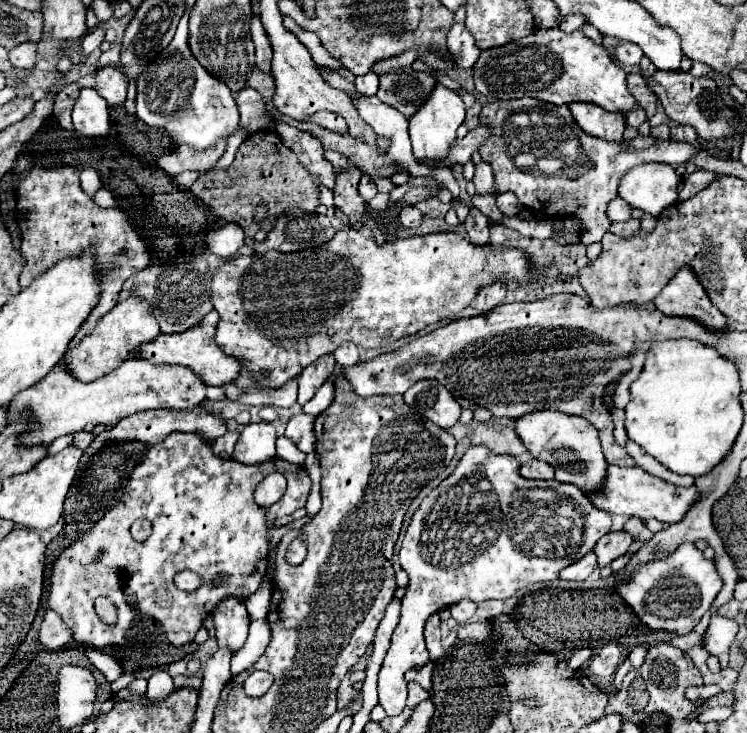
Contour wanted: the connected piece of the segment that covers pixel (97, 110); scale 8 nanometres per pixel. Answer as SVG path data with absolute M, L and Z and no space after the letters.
M80 88L72 110L74 128L84 136L106 136L110 128L108 104L94 88Z

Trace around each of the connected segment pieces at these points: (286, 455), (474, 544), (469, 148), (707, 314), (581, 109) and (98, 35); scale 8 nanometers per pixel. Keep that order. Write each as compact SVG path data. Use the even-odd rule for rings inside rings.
M280 436L276 440L276 456L284 458L288 462L296 462L296 464L304 464L306 454L302 454L294 442L290 442L286 436Z
M472 446L456 466L456 470L434 488L414 512L398 554L400 566L408 572L410 584L402 598L400 624L394 630L390 650L378 674L380 706L388 716L396 716L406 706L406 670L424 666L428 662L428 650L424 646L424 622L432 612L444 610L462 598L470 598L476 604L484 600L506 600L518 592L530 592L536 584L556 580L560 570L586 556L596 542L610 532L610 514L594 508L580 488L572 484L560 484L556 480L524 480L518 476L518 462L510 456L492 456L486 448ZM546 490L554 490L554 498Z
M478 126L474 130L468 132L466 138L462 140L454 140L452 142L452 148L448 152L448 156L444 160L440 160L438 166L454 166L454 164L464 164L470 160L472 152L480 148L480 144L488 138L488 128L484 126Z
M680 268L680 272L654 298L654 304L656 310L666 316L690 316L714 332L728 328L726 318L716 306L710 304L704 288L694 278L690 268Z
M580 102L570 104L568 108L572 110L572 116L578 122L578 126L590 136L612 142L622 140L622 132L626 128L622 112L608 112L604 108L596 108L596 104L580 104Z
M96 28L96 32L90 32L82 38L82 50L84 54L90 54L92 50L96 50L100 46L100 42L104 40L104 34L106 34L106 28Z

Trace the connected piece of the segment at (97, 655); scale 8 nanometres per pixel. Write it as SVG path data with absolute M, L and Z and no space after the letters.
M82 646L82 650L84 650L84 654L86 654L86 658L106 676L106 680L108 682L114 682L120 674L122 674L122 668L120 668L120 664L112 658L112 656L108 656L108 654L102 654L102 652L98 652L98 650L94 650L94 648L84 648Z

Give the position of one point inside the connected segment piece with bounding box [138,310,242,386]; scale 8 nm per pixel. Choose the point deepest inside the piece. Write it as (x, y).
(195, 348)

